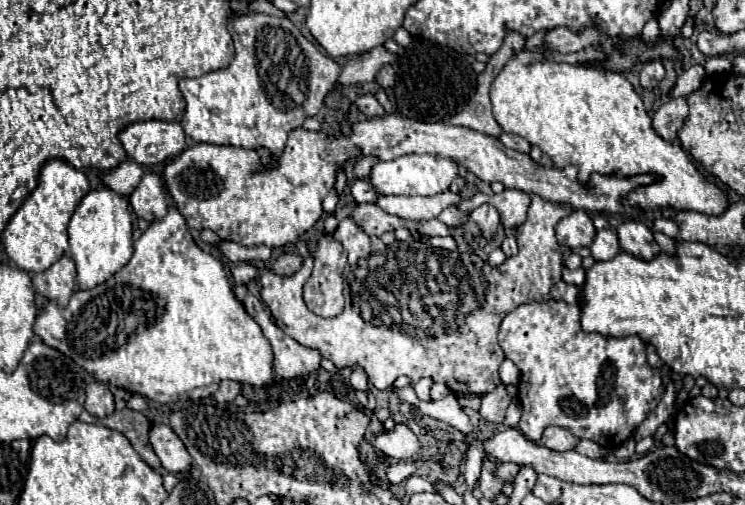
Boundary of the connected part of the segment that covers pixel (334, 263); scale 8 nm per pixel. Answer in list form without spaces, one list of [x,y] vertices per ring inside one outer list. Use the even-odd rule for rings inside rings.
[[[323,232],[317,250],[313,252],[313,274],[303,286],[307,308],[323,318],[333,318],[343,312],[343,266],[347,252],[327,232]]]

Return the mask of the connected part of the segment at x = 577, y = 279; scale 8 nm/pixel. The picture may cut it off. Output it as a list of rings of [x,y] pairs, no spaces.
[[[563,266],[563,280],[567,284],[575,284],[575,286],[581,286],[583,280],[585,280],[585,270],[583,268],[577,268],[577,270],[569,270]]]

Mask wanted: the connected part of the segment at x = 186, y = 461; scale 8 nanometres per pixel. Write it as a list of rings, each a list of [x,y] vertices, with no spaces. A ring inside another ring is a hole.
[[[151,422],[153,428],[149,428],[149,442],[153,446],[153,452],[159,456],[161,466],[167,472],[187,472],[191,466],[191,456],[185,450],[179,436],[165,424]]]

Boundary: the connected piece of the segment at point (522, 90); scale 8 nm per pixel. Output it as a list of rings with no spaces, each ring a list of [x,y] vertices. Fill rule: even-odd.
[[[521,50],[513,52],[505,68],[499,72],[497,80],[491,84],[491,104],[493,116],[499,126],[509,132],[523,136],[527,142],[537,144],[545,154],[551,156],[557,168],[573,164],[579,168],[579,180],[589,182],[593,172],[615,174],[615,176],[635,176],[635,174],[659,174],[663,180],[646,187],[639,187],[621,200],[627,206],[639,208],[665,208],[673,206],[677,210],[695,210],[703,214],[721,214],[727,208],[727,196],[715,184],[709,184],[697,168],[689,162],[687,152],[671,142],[659,138],[651,128],[651,118],[647,116],[641,98],[635,94],[633,86],[617,72],[589,68],[581,64],[563,64],[549,60],[543,52]]]

